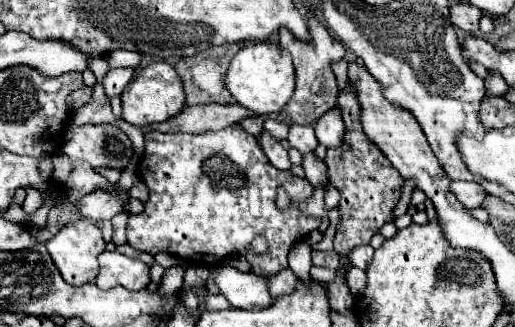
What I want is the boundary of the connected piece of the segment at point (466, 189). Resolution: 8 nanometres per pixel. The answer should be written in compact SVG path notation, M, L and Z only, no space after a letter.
M451 182L449 190L465 208L479 208L485 200L485 190L475 182Z

